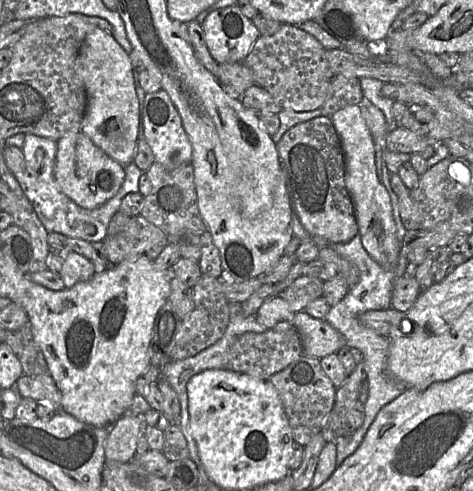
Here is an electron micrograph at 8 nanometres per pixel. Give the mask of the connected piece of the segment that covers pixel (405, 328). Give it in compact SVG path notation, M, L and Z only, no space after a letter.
M394 308L364 312L359 315L358 320L361 325L374 330L388 340L394 326L402 326L402 332L407 335L413 331L413 323L406 317L406 312Z

